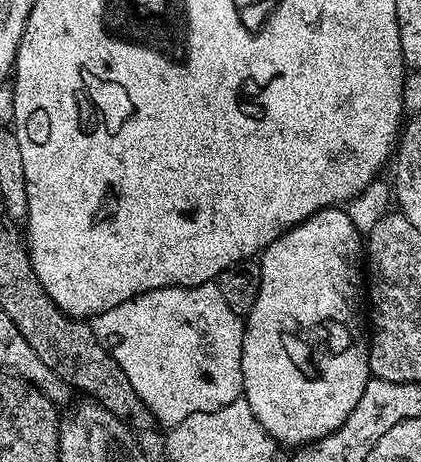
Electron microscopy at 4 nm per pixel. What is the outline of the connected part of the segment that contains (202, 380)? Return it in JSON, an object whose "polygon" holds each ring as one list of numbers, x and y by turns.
{"polygon":[[216,282,200,283,194,287,160,287,154,291,148,291,142,295,131,297,131,301,123,301,123,305,115,305,115,309,107,309,96,316,91,323,93,331,97,334,97,342,104,345,105,350,123,369,127,381,131,381,131,389,139,393,143,405,151,409,154,420,158,424,172,425,191,417,191,413,207,413,214,411,223,405,231,405,231,401,242,398,243,395,243,337,245,336,245,325,242,316,231,313,231,308,227,306,227,301,223,301,223,293,219,293]]}

